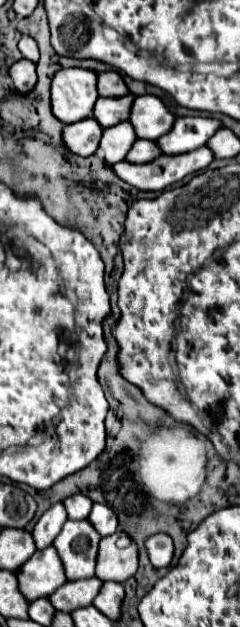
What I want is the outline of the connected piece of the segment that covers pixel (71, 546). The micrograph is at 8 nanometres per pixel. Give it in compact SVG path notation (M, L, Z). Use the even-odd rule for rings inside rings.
M67 521L53 541L65 569L67 581L89 579L95 575L95 557L101 537L87 521Z

